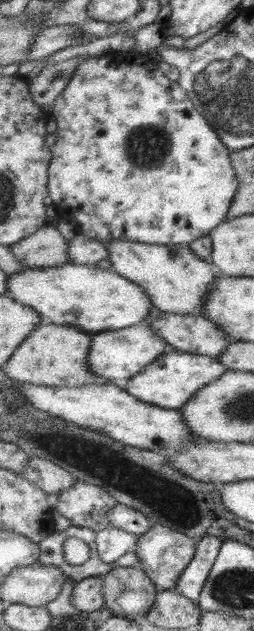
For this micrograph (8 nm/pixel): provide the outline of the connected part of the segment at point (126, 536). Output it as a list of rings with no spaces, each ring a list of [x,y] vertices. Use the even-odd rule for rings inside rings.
[[[112,526],[97,532],[97,549],[102,560],[116,564],[125,554],[135,552],[140,536]]]

